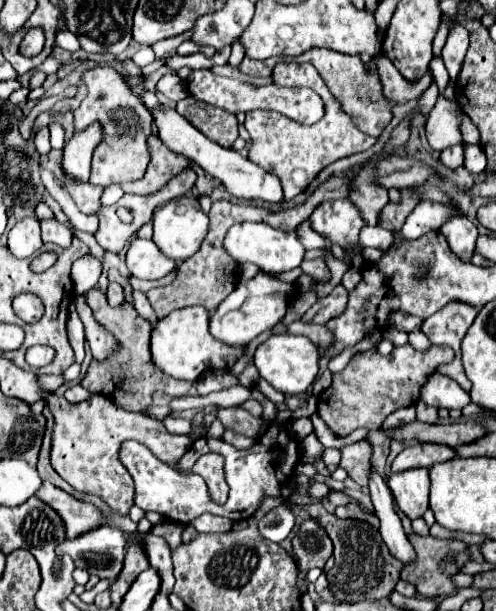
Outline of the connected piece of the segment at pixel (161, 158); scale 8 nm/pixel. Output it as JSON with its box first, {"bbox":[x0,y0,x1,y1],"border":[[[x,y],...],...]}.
{"bbox":[120,135,190,195],"border":[[[156,135],[148,137],[148,151],[150,151],[150,163],[146,167],[144,177],[136,179],[136,181],[120,183],[120,187],[122,187],[124,193],[146,195],[150,191],[156,191],[170,177],[174,177],[176,173],[180,173],[184,167],[190,165],[190,161],[186,161],[180,155],[174,155],[168,147],[164,147]]]}

